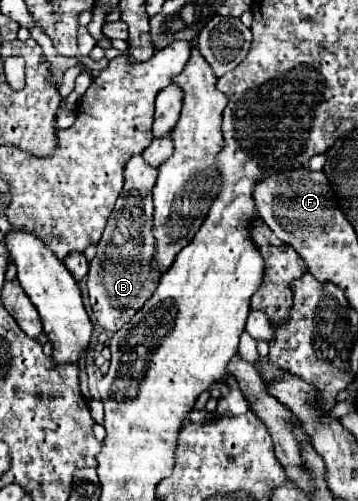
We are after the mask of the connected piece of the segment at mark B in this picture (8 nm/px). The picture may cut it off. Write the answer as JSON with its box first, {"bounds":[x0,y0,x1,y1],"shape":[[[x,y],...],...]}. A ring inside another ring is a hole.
{"bounds":[89,154,157,332],"shape":[[[133,154],[129,158],[125,166],[123,190],[97,244],[97,256],[89,264],[89,302],[97,318],[97,324],[109,332],[117,332],[125,322],[129,322],[157,288],[157,282],[149,280],[149,260],[153,258],[151,190],[157,180],[157,174],[157,168],[147,164],[143,154]]]}

